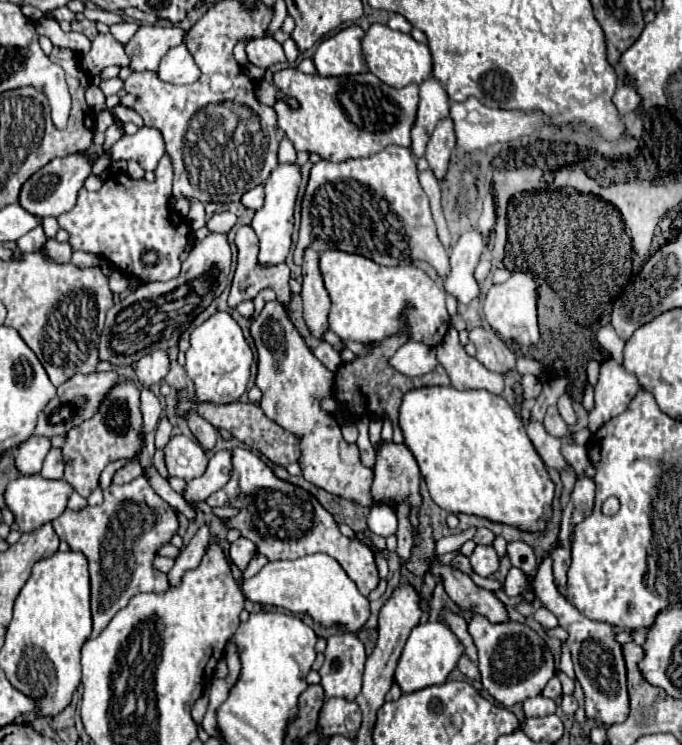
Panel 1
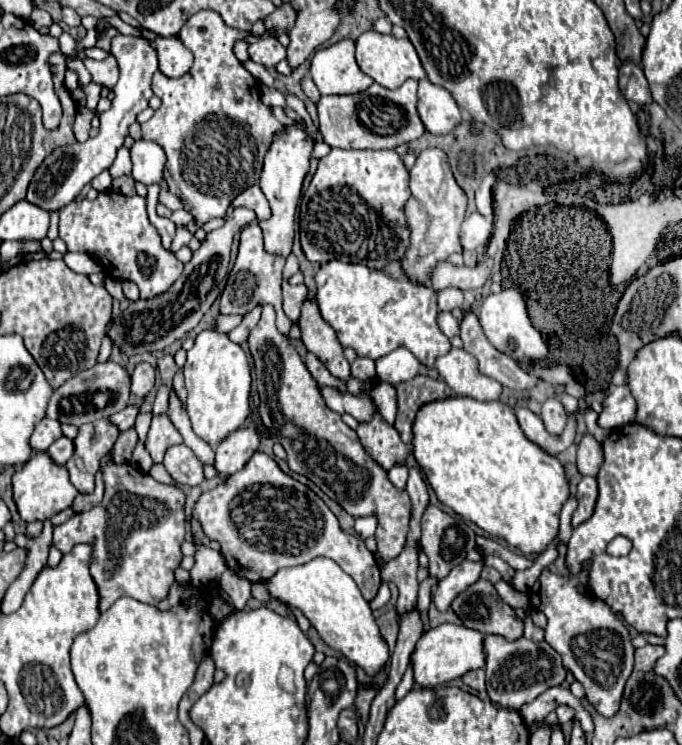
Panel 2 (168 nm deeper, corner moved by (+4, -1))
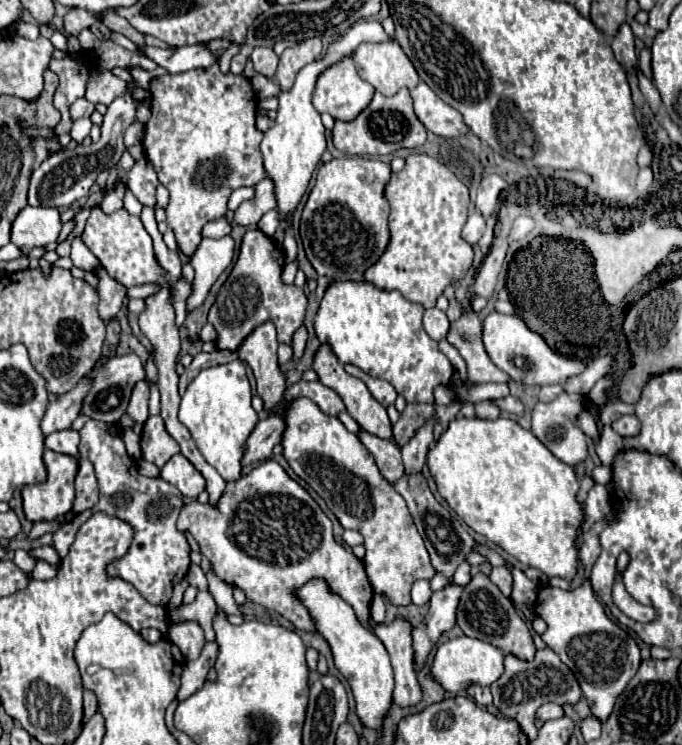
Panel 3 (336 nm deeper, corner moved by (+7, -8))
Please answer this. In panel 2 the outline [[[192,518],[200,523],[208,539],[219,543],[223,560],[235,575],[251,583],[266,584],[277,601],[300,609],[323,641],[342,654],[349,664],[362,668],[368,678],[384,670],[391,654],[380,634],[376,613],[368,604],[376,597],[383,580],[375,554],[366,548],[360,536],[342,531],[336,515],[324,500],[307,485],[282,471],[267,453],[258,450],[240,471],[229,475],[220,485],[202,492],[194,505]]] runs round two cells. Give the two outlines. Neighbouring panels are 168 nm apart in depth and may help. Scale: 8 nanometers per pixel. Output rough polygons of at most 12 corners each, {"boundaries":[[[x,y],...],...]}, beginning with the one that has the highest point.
{"boundaries":[[[259,450],[192,518],[251,583],[327,557],[368,602],[375,554]],[[317,557],[264,584],[368,678],[391,654],[354,579]]]}

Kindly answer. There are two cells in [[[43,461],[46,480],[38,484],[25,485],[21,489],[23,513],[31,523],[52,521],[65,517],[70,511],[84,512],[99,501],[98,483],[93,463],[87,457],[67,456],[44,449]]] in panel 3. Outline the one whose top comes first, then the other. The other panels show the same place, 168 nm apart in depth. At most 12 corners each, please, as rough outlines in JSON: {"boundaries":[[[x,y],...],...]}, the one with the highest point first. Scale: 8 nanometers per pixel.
{"boundaries":[[[44,449],[46,480],[21,489],[31,523],[72,511],[78,457]],[[78,457],[73,513],[99,501],[93,463]]]}

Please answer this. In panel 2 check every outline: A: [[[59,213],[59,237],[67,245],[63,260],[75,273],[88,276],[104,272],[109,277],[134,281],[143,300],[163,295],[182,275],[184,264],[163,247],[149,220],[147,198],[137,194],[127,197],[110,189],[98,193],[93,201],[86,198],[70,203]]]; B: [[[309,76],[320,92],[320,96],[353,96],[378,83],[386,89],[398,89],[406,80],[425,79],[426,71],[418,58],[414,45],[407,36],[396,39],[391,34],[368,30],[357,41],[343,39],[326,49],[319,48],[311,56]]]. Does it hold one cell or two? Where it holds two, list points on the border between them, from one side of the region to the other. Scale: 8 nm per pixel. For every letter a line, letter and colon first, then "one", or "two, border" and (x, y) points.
A: two, border (67, 251), (89, 252), (100, 263), (104, 271)
B: two, border (355, 42), (354, 58), (357, 66), (375, 81)

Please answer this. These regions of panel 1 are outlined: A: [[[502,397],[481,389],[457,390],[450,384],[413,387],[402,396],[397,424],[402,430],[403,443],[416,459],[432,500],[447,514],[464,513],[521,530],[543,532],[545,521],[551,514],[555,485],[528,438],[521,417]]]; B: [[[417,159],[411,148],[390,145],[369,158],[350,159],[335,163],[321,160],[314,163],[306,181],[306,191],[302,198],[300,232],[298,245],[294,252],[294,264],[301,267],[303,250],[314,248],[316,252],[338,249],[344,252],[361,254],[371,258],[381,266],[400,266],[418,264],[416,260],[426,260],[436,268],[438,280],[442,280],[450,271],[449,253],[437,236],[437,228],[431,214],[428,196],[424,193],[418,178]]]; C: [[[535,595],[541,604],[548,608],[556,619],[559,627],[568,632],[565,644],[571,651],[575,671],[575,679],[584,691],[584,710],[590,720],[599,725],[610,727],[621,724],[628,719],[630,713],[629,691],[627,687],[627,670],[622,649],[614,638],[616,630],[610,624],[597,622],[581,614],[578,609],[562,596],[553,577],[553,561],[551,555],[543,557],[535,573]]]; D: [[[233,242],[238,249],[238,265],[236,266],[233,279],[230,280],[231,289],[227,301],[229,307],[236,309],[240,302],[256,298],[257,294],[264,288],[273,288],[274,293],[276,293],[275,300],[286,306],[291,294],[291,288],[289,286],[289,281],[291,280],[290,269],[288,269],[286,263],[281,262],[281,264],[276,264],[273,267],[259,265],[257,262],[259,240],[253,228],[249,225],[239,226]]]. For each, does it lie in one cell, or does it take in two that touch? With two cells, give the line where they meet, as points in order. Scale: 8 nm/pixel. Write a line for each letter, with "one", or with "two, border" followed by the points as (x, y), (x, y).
A: one
B: one
C: one
D: one

